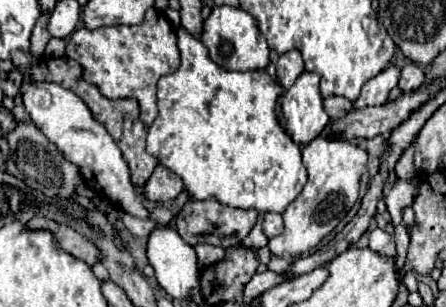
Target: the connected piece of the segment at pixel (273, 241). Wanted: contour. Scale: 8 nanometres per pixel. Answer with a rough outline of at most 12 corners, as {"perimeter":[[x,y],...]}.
{"perimeter":[[314,138],[302,148],[308,182],[284,210],[272,256],[300,256],[358,198],[366,152]]}

